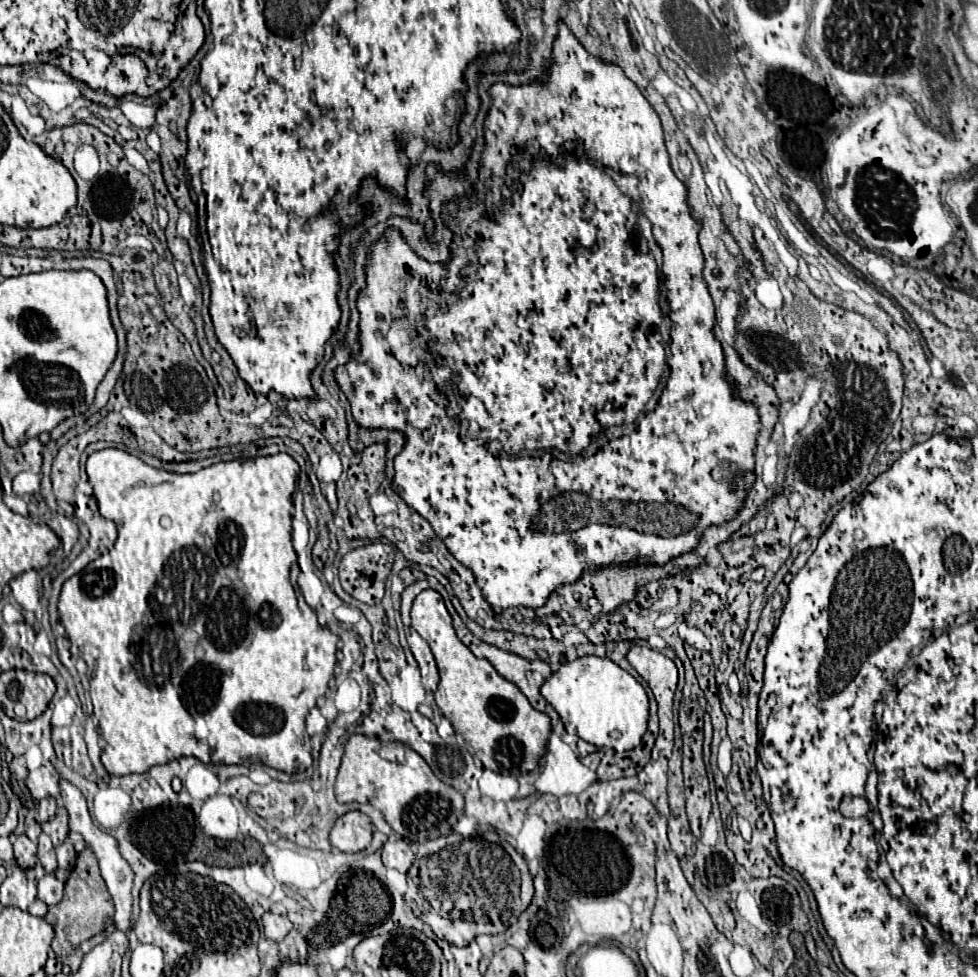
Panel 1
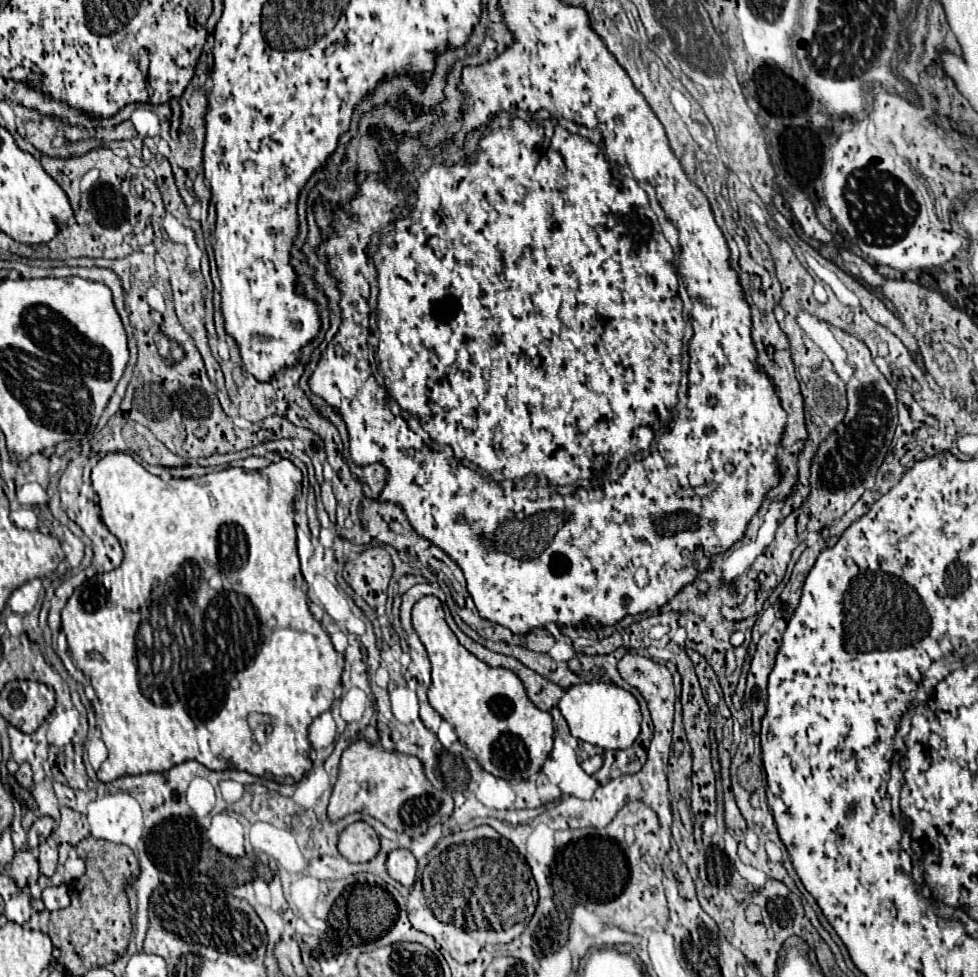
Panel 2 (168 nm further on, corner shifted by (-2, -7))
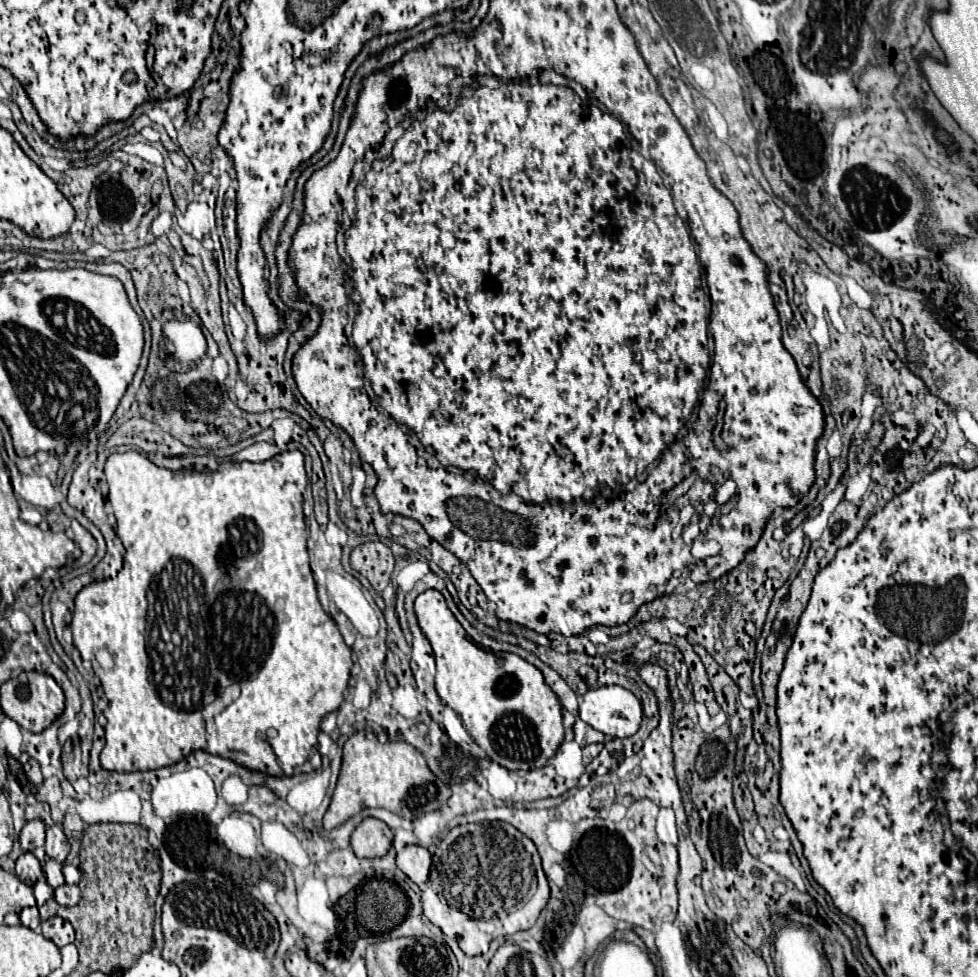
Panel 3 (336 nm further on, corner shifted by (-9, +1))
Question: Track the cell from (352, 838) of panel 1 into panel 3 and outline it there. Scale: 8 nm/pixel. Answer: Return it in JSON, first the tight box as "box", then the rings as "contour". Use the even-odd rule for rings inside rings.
{"box":[352,818,392,858],"contour":[[[364,818],[352,832],[352,850],[358,858],[386,856],[392,846],[392,830],[378,818]]]}

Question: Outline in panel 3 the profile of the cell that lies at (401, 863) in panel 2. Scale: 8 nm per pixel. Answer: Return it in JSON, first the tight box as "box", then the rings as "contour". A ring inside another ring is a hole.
{"box":[396,846,432,886],"contour":[[[406,846],[402,852],[396,856],[398,868],[418,886],[422,886],[428,880],[430,864],[432,864],[432,854],[422,848],[422,846]]]}

